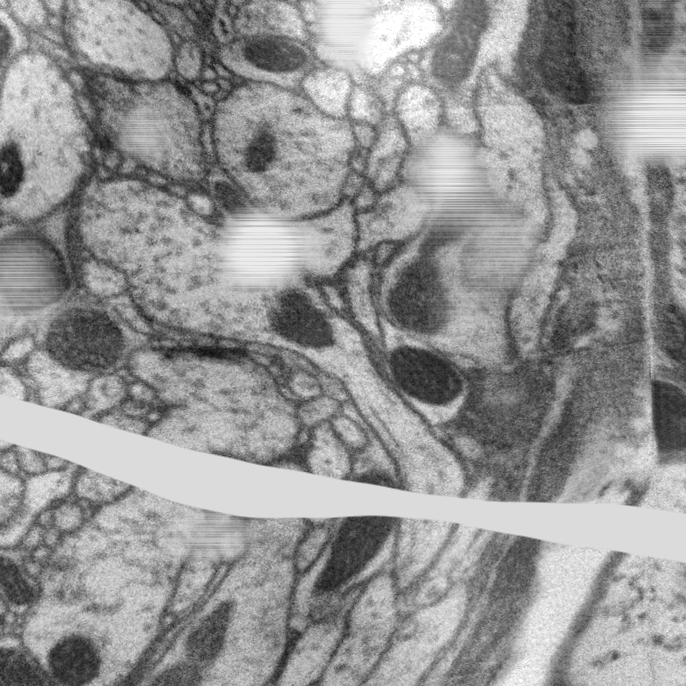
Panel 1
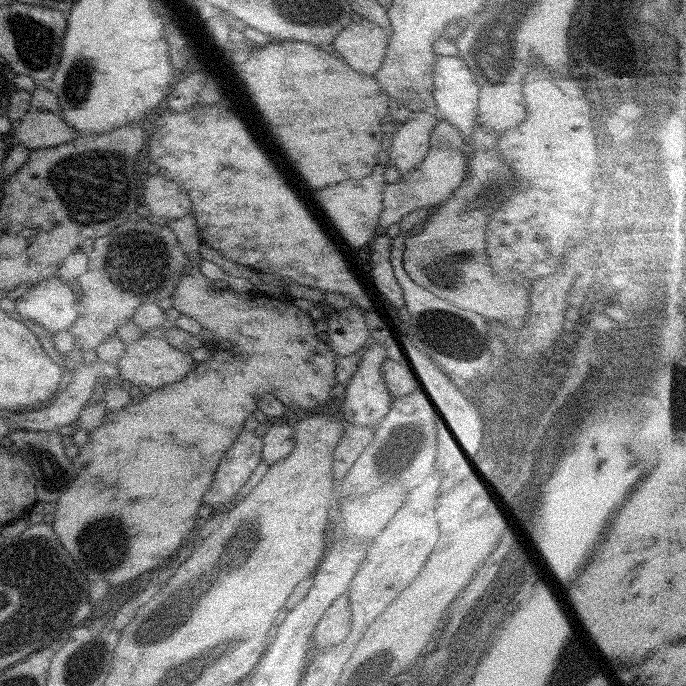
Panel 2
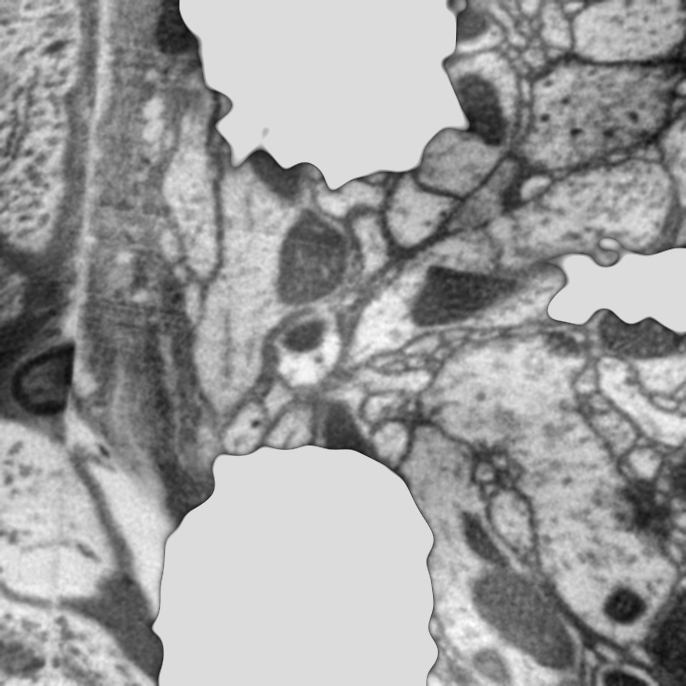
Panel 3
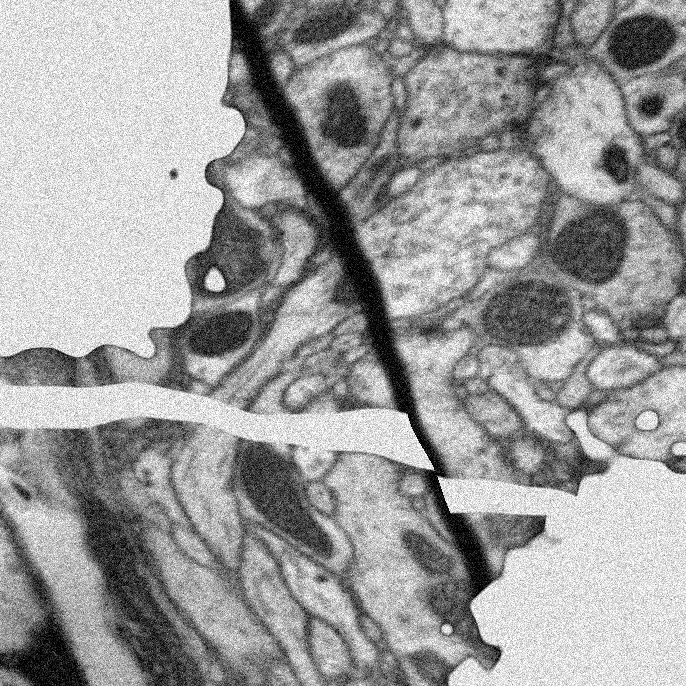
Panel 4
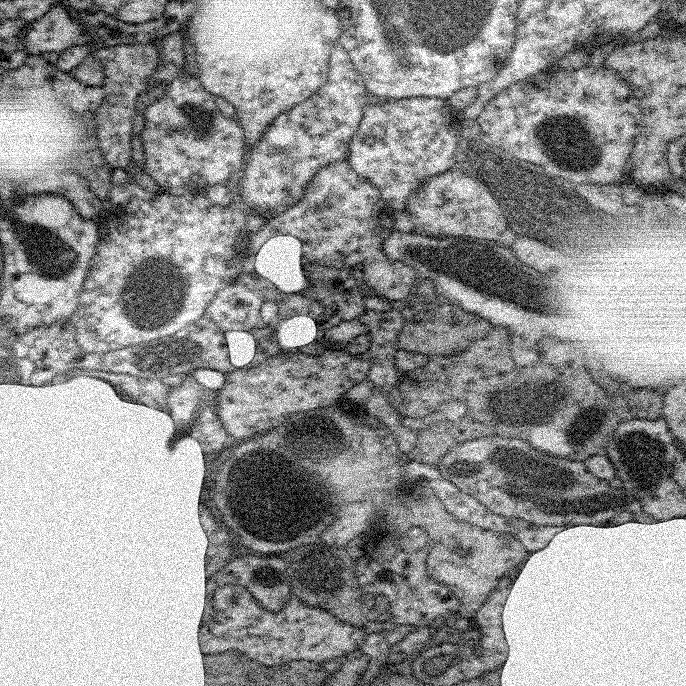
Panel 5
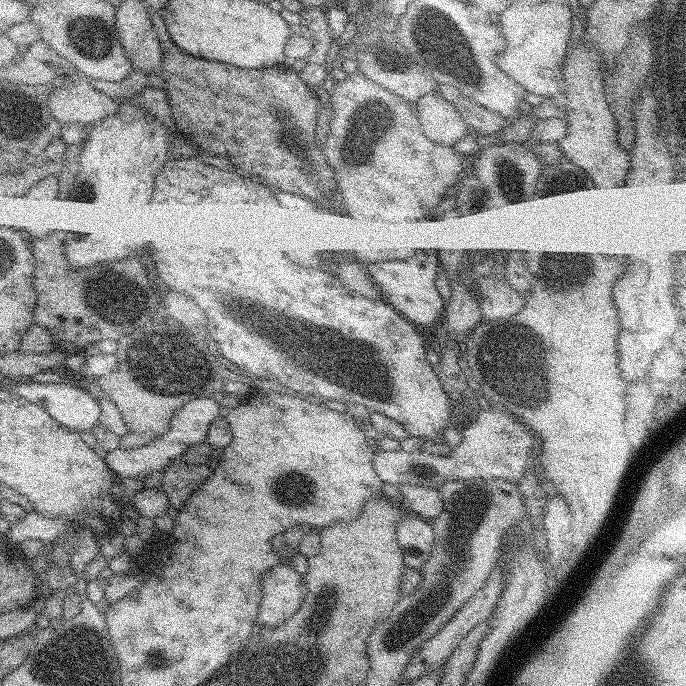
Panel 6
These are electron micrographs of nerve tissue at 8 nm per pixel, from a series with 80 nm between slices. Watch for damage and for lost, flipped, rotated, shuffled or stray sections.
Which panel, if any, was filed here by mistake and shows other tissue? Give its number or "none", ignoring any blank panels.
5

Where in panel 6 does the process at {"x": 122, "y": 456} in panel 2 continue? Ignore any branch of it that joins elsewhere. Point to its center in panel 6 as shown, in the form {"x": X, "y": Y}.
{"x": 287, "y": 459}

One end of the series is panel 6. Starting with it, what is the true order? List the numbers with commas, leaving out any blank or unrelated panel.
6, 3, 4, 1, 2

